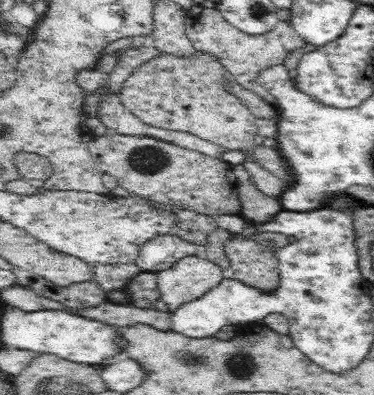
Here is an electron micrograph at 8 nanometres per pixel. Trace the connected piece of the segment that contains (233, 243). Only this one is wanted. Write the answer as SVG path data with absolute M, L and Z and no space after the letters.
M231 234L224 243L224 254L229 266L222 269L223 276L240 280L247 286L273 290L278 282L277 257L263 244L251 238Z

